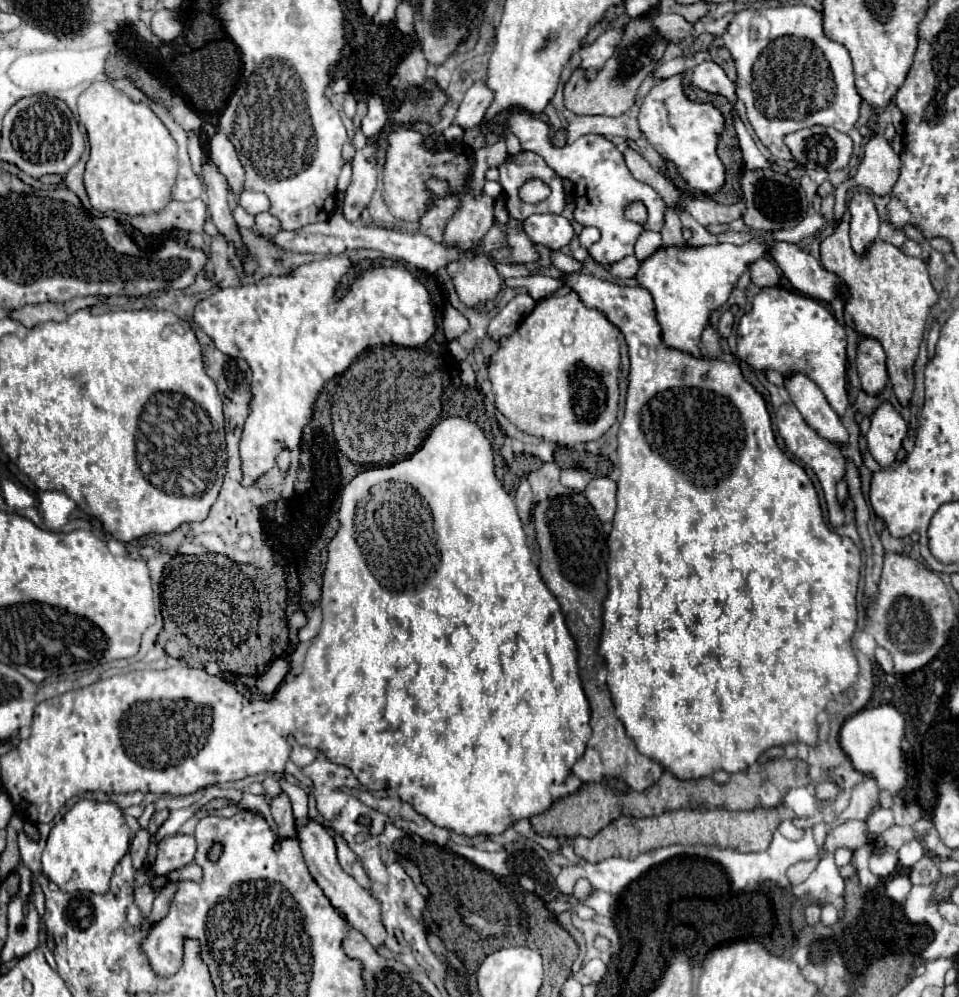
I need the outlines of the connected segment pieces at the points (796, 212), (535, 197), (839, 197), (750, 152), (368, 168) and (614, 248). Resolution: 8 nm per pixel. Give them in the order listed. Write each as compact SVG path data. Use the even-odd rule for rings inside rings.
M746 170L742 174L742 192L746 204L746 212L742 218L750 230L792 228L798 222L802 222L806 216L808 202L790 176L778 174L774 170Z
M530 180L530 182L526 182L520 188L520 198L524 202L530 202L530 204L536 204L536 202L546 200L548 194L550 194L550 188L544 182L540 182L540 180Z
M874 134L864 146L864 158L854 178L848 178L836 188L836 208L834 208L836 224L842 220L844 202L848 198L850 188L864 186L872 190L876 196L888 196L898 176L900 176L900 156L894 154L892 146L880 134Z
M736 120L736 134L738 134L738 140L740 140L744 166L746 168L770 168L770 162L760 154L760 150L756 148L754 140L750 138L750 134L746 132L746 128L740 120Z
M380 134L370 136L366 140L366 146L356 150L356 156L352 160L354 166L354 174L352 174L352 182L346 190L346 198L344 198L344 218L350 222L356 222L362 214L362 210L368 206L374 190L376 190L376 180L378 180L378 172L376 172L376 164L374 164L374 156L376 156L376 148L380 144Z
M512 112L512 118L508 120L508 128L512 134L516 134L520 138L524 150L540 154L546 160L546 164L560 178L566 178L574 184L574 188L576 188L574 220L582 226L594 226L602 234L600 240L596 244L592 244L588 250L590 258L596 264L608 268L610 264L622 260L624 256L634 254L634 244L644 230L652 230L652 232L662 230L664 210L666 210L664 200L648 184L638 182L630 174L630 170L624 164L622 152L608 138L586 134L564 148L554 148L550 144L550 136L548 136L548 124L544 124L542 120L534 118L528 112ZM632 202L642 202L646 206L648 218L644 224L632 222L624 216L626 206L630 206Z

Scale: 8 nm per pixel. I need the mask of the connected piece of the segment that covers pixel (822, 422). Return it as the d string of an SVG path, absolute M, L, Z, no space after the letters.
M794 374L786 378L784 384L792 396L794 406L812 430L816 430L824 440L830 440L838 448L848 446L848 432L840 416L834 414L820 388L808 376Z

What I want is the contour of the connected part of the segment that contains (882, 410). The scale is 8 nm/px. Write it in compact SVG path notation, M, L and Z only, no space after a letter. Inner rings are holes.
M890 402L878 406L878 410L872 416L872 424L866 434L866 440L868 440L870 454L882 468L894 464L896 452L900 450L906 432L908 428L902 416L894 410Z

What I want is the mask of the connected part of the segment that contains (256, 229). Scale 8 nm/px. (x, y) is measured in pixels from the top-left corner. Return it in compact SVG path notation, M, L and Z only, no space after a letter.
M262 212L258 216L254 216L254 226L252 226L252 234L260 236L260 238L268 238L268 240L274 240L276 232L280 230L280 222L268 214L268 212Z

